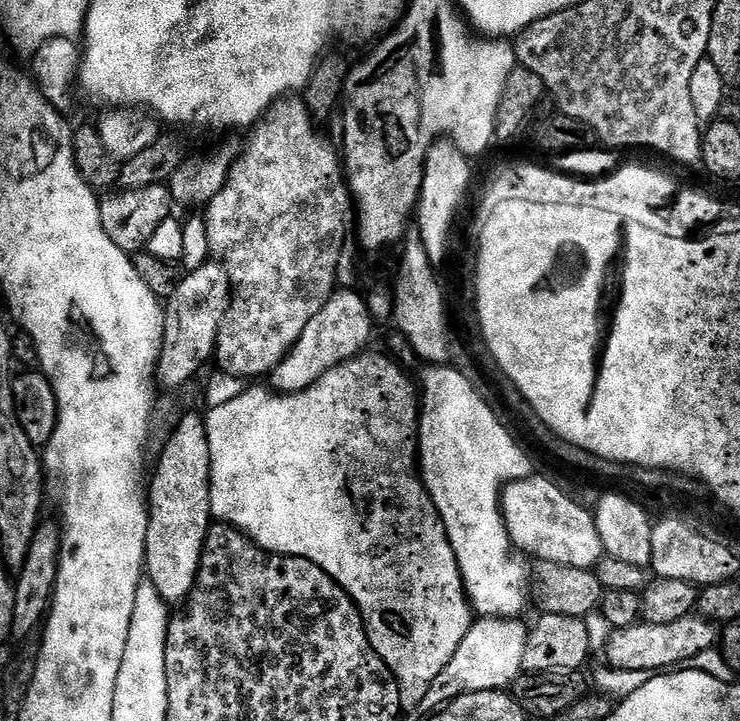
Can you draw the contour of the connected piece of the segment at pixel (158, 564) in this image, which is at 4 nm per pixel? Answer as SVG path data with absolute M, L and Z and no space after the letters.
M193 410L182 418L170 439L168 448L164 449L156 472L152 474L148 490L148 503L151 514L151 526L146 537L146 572L150 576L155 572L164 572L164 580L158 583L160 596L165 603L183 603L196 587L196 577L200 572L201 558L204 554L204 543L208 539L214 517L212 515L211 475L214 471L212 463L212 447L208 444L208 426L203 415Z

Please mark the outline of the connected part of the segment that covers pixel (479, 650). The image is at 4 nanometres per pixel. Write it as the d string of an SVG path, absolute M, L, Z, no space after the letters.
M485 616L483 618L477 619L475 624L466 634L466 638L462 638L462 642L458 646L458 650L454 654L454 658L452 659L452 663L450 665L451 671L456 671L460 677L456 680L456 689L457 693L461 692L492 692L495 690L508 690L511 689L513 686L512 683L515 682L516 679L520 676L520 671L524 668L524 660L526 664L526 657L529 655L528 650L528 633L530 631L529 625L526 623L523 624L523 619L520 618L505 618L503 616Z

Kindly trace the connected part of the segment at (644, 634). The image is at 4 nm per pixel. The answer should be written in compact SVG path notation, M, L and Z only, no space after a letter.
M698 614L683 616L675 622L635 624L626 629L613 629L606 646L607 665L615 669L618 664L624 664L624 672L638 672L641 674L656 672L672 668L688 660L711 647L714 648L717 632Z

